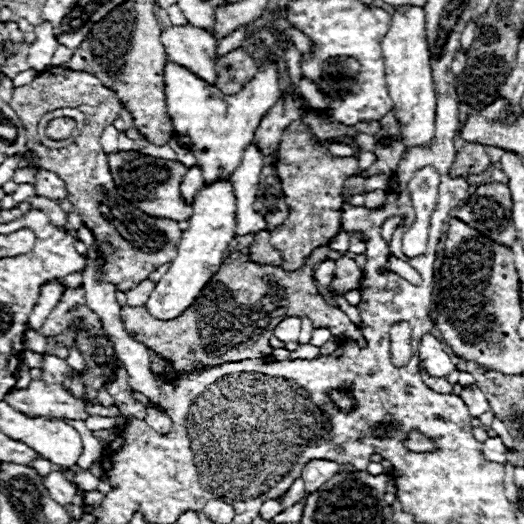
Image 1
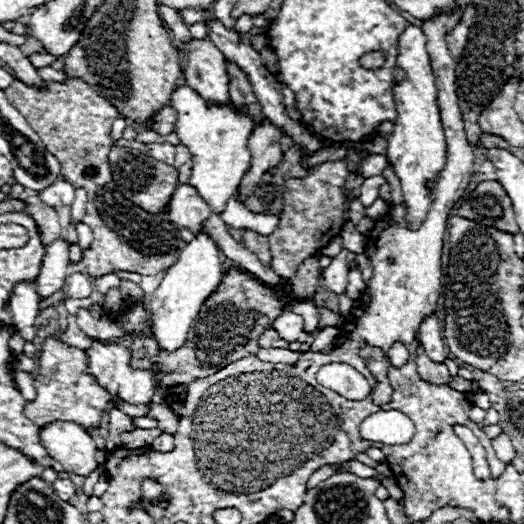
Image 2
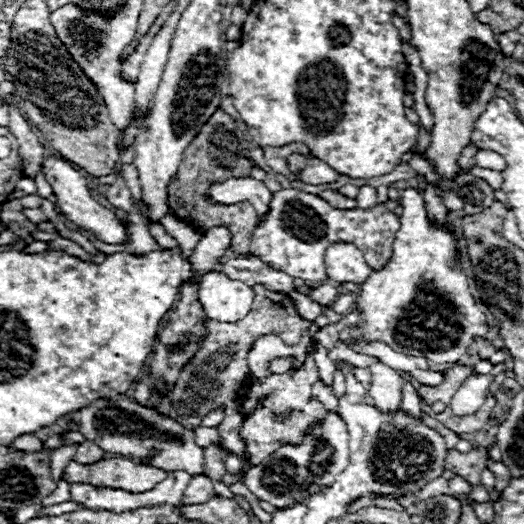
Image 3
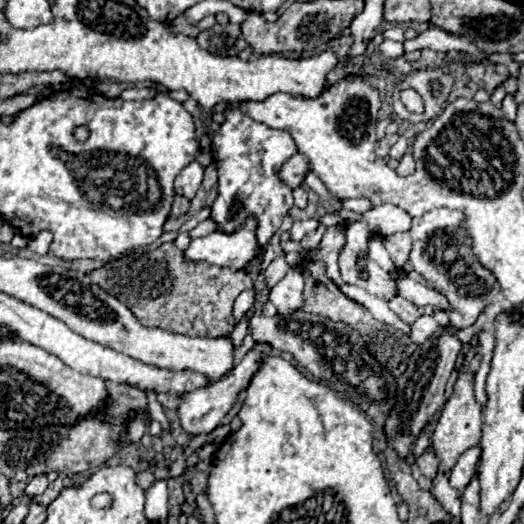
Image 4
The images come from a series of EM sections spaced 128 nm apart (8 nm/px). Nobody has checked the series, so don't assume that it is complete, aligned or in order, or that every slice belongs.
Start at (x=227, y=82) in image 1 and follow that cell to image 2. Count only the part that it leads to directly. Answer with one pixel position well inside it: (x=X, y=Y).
(x=240, y=91)

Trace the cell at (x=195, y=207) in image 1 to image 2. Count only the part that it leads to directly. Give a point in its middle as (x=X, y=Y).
(x=197, y=272)

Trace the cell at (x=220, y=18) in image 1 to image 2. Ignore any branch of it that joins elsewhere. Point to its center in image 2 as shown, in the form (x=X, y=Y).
(x=254, y=2)

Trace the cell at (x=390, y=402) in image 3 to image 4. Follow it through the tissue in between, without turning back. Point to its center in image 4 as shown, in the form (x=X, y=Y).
(x=400, y=148)

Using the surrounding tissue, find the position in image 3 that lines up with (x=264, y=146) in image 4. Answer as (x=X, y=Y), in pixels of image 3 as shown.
(x=377, y=246)

